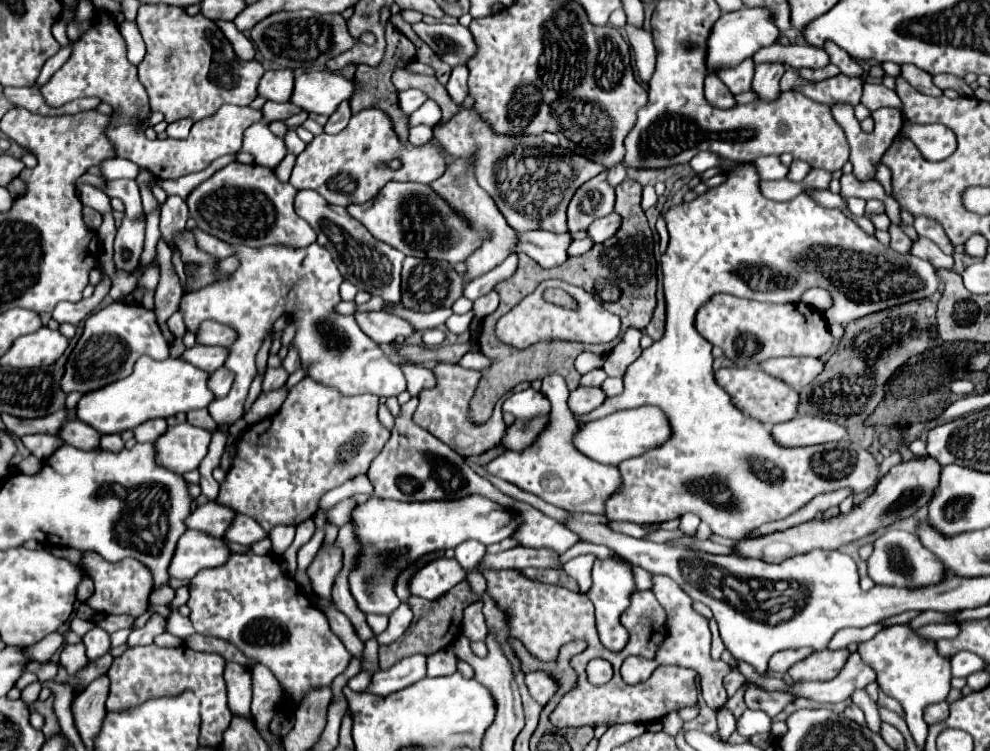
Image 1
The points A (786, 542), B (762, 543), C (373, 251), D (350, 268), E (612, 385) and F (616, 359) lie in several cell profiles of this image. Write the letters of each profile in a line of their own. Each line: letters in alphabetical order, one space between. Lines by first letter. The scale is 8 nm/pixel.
A B
C D
E
F

